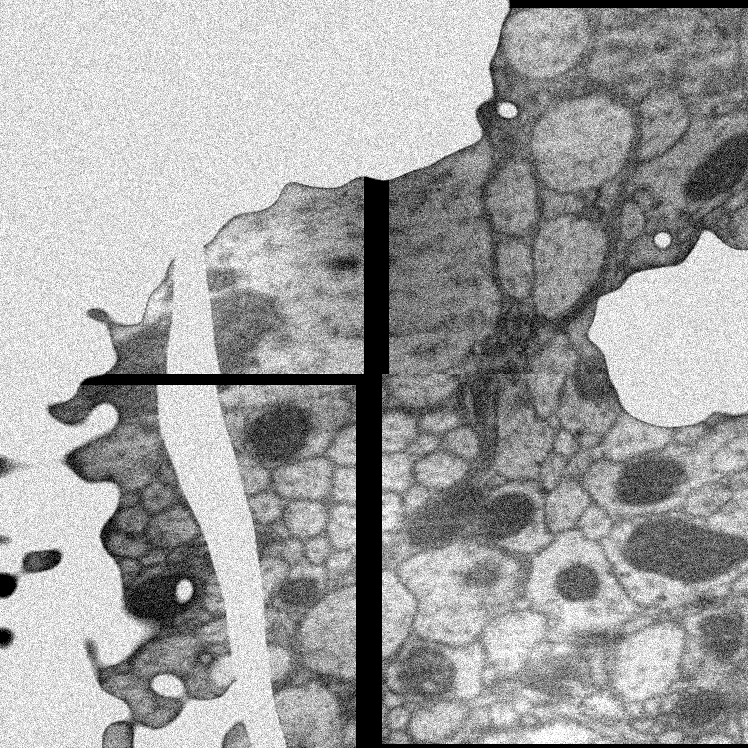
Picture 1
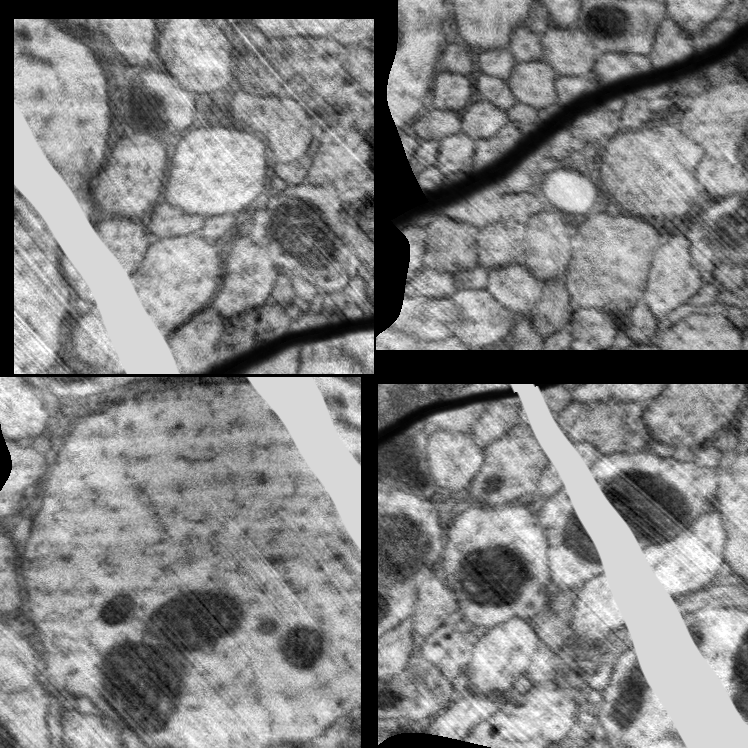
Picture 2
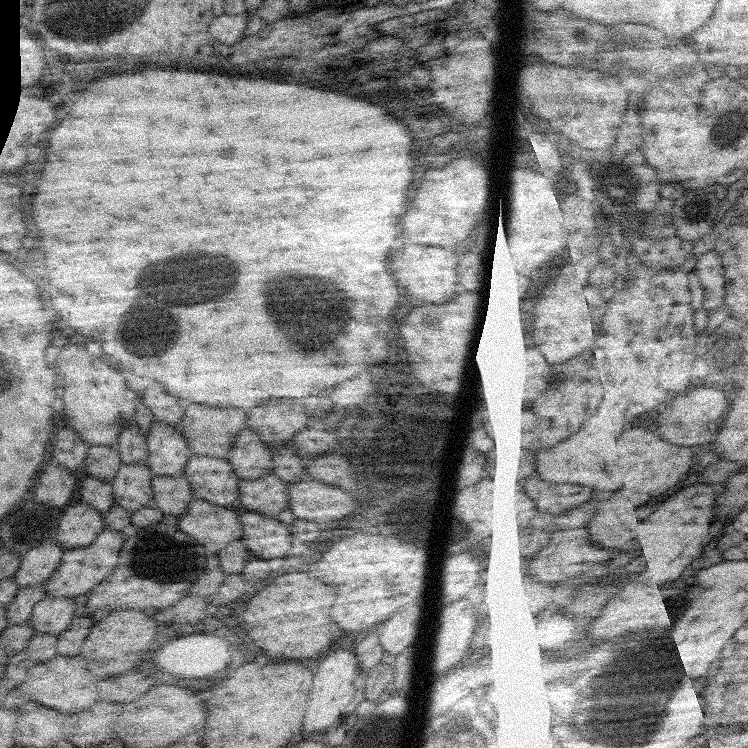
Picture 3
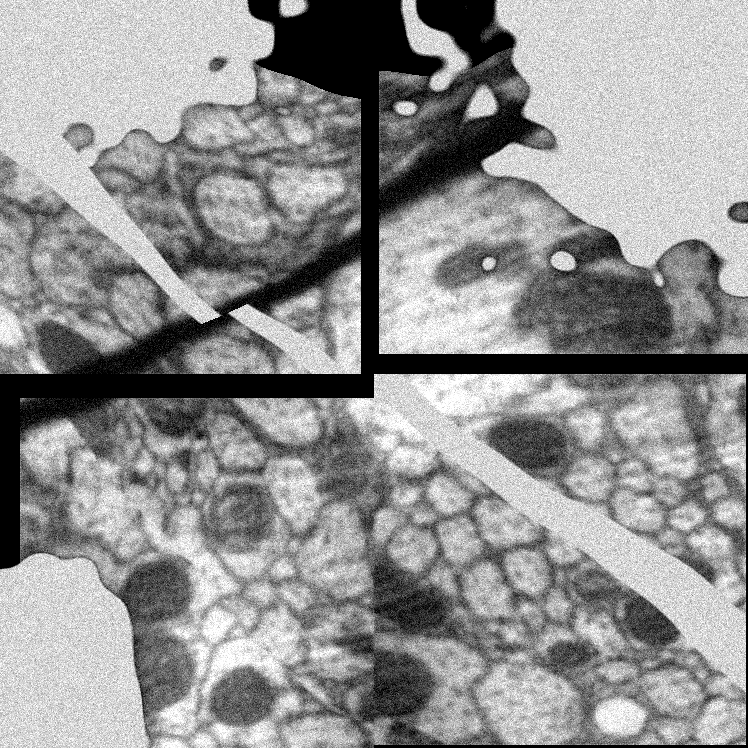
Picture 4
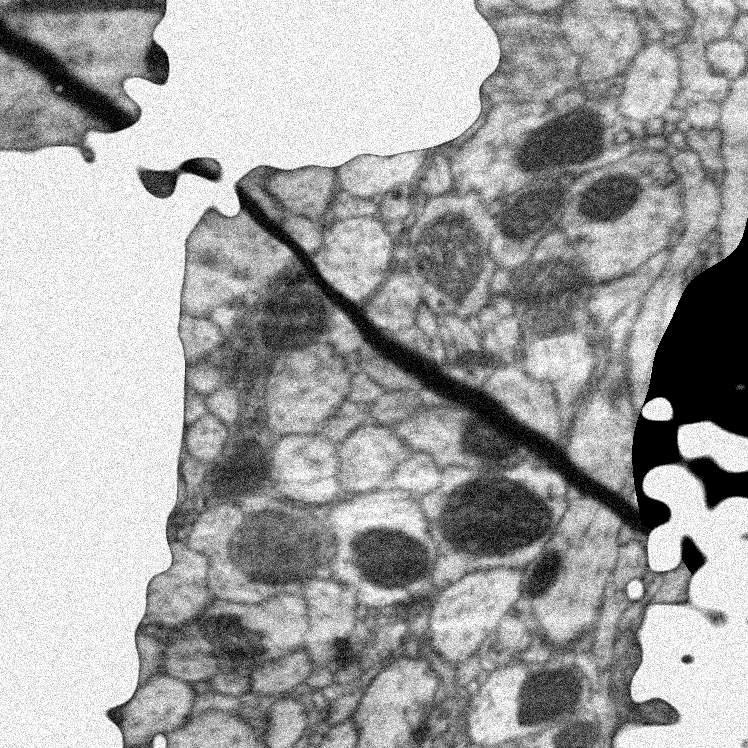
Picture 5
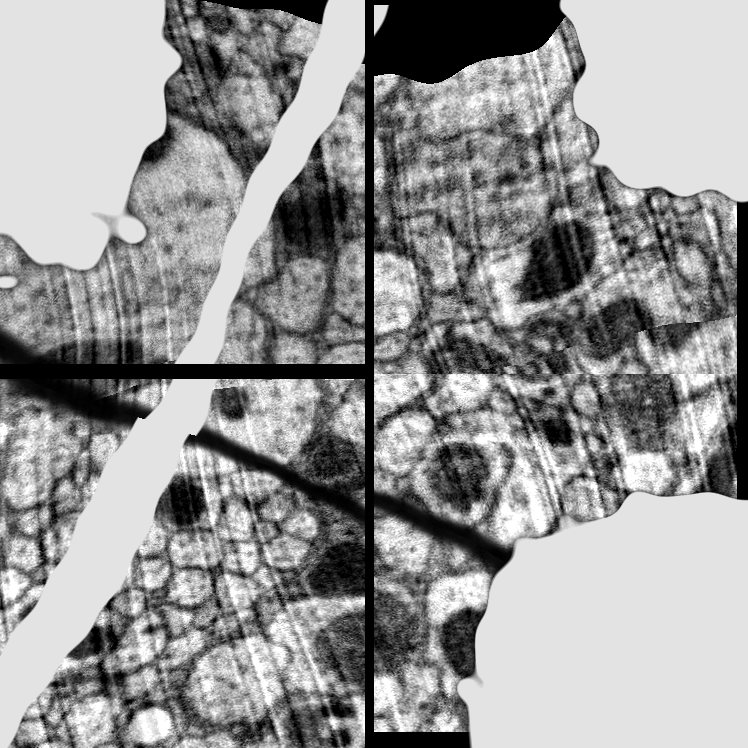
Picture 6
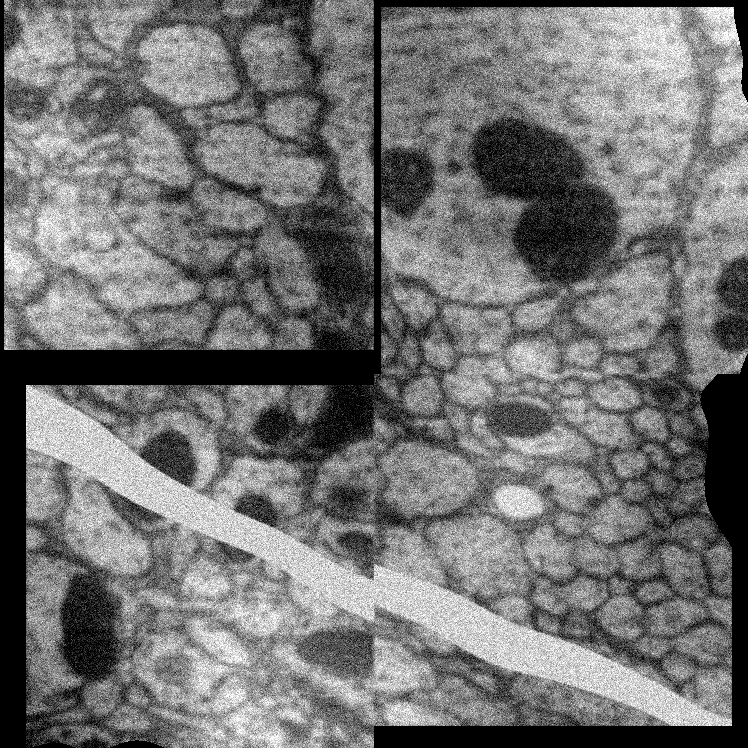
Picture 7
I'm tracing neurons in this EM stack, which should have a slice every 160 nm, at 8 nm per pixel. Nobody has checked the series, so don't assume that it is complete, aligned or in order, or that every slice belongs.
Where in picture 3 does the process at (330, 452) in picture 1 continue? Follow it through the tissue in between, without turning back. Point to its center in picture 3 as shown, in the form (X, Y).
(248, 456)

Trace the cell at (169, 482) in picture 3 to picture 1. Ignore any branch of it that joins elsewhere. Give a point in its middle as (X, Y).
(267, 506)

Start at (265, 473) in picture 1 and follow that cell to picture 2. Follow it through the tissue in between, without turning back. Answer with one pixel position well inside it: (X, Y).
(567, 51)

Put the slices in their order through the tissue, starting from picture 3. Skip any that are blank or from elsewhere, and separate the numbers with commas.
3, 7, 2, 6, 5, 4, 1

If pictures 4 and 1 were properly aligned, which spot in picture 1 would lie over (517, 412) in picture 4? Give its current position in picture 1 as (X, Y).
(271, 399)

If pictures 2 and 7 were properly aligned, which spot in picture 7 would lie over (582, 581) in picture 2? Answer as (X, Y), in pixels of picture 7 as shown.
(160, 552)

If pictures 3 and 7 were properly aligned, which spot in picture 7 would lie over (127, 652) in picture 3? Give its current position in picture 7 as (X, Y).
(567, 490)

